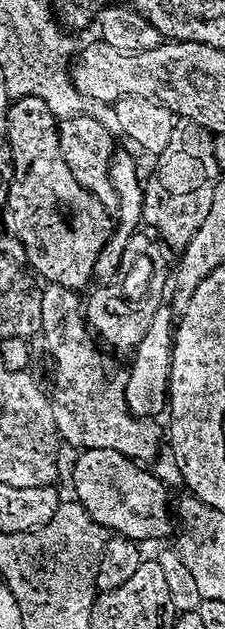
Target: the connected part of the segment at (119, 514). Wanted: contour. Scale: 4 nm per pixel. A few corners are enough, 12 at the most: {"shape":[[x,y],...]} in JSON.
{"shape":[[83,449],[74,490],[107,531],[162,538],[176,522],[153,469]]}

